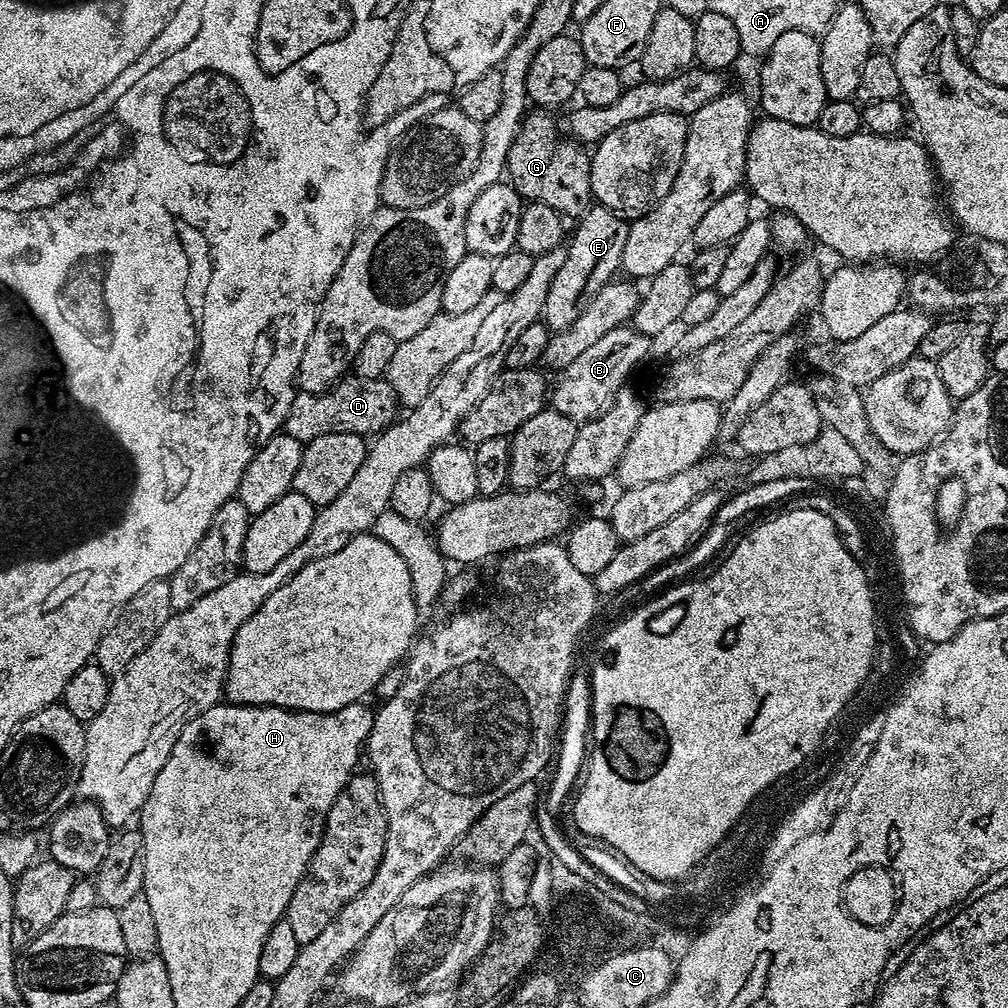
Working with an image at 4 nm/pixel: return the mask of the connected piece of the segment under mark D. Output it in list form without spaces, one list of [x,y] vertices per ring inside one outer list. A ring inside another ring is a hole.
[[[349,374],[335,388],[326,392],[297,391],[282,430],[290,434],[290,438],[298,438],[302,442],[331,432],[372,438],[397,419],[396,408],[398,409],[396,391],[386,378],[364,378]]]

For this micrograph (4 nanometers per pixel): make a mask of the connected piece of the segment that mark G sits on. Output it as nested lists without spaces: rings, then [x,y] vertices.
[[[532,110],[521,120],[514,146],[510,146],[506,176],[525,201],[550,206],[565,218],[579,218],[594,204],[590,186],[592,158],[579,140],[560,137],[560,128],[552,116],[544,110]]]

